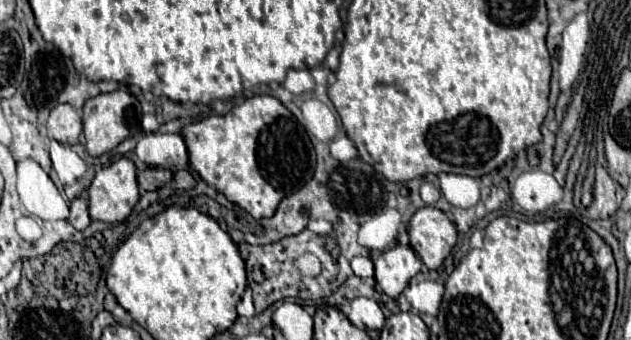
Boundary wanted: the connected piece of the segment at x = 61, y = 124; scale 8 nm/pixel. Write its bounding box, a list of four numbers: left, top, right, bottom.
[46,104,82,144]

